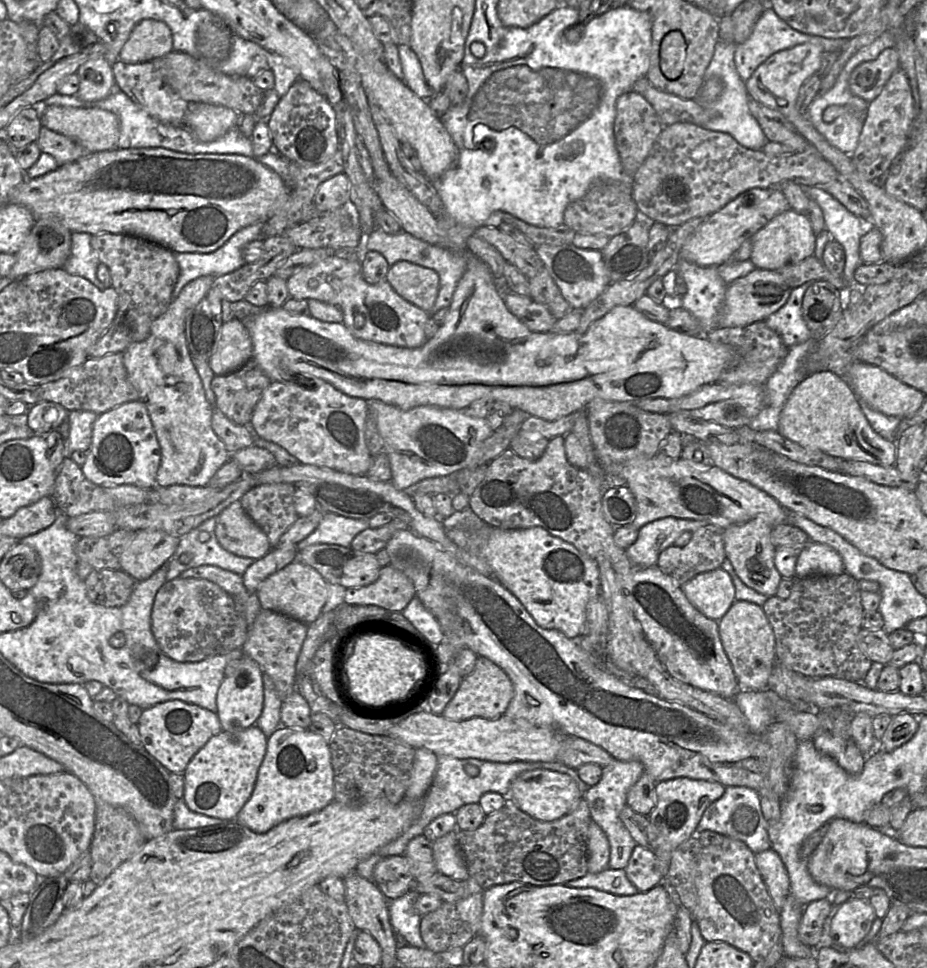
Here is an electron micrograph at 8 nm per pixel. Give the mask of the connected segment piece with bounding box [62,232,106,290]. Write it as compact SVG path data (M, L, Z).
M82 232L71 234L71 254L62 269L71 275L78 275L93 283L101 290L106 289L96 276L101 263L97 253L91 245L92 235Z

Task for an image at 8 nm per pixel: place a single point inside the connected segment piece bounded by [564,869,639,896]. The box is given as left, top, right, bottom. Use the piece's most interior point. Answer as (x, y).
(615, 882)

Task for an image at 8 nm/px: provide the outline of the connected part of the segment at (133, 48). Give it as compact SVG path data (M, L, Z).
M144 19L131 31L118 59L126 63L150 62L172 49L173 40L168 26L161 21Z

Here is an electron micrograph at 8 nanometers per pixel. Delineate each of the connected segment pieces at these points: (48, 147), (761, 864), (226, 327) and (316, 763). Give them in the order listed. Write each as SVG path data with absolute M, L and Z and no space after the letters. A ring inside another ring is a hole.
M41 126L36 143L41 153L50 154L55 158L58 167L92 153L63 134L44 126Z
M772 849L755 854L755 863L779 912L790 893L787 869L780 856Z
M238 319L223 323L215 350L209 360L215 375L226 375L241 368L252 356L251 336Z
M279 727L269 738L259 767L253 792L237 815L237 819L255 833L266 833L278 824L307 816L334 801L334 774L329 744L309 730Z

